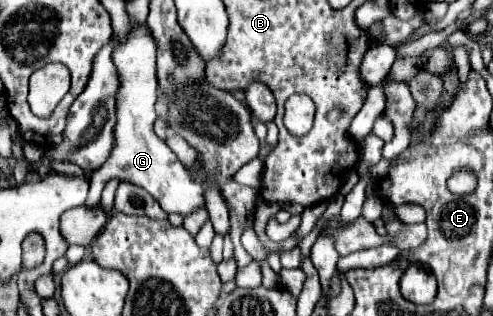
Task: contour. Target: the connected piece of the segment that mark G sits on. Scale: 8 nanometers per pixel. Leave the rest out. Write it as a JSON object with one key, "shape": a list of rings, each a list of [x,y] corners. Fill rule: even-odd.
{"shape":[[[130,21],[130,33],[124,43],[118,43],[112,51],[112,63],[118,71],[120,87],[116,91],[116,125],[114,125],[114,145],[108,161],[96,169],[90,177],[90,193],[86,207],[94,209],[100,203],[100,193],[110,179],[128,179],[134,185],[146,189],[164,211],[194,211],[204,207],[202,191],[204,185],[194,183],[188,169],[178,163],[172,149],[154,133],[156,111],[154,103],[158,99],[156,81],[156,41],[146,23]]]}

